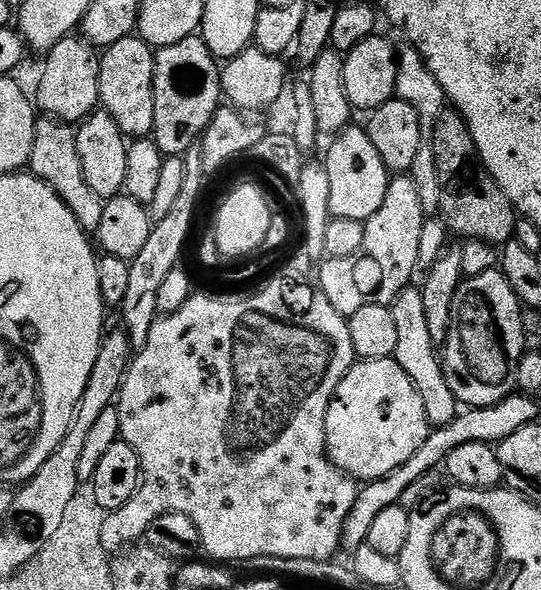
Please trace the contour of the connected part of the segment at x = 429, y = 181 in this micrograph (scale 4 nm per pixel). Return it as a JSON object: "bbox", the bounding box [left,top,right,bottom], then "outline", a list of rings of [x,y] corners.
{"bbox":[395,43,445,215],"outline":[[[407,43],[398,50],[399,70],[397,71],[397,87],[395,88],[395,97],[398,100],[409,103],[413,111],[421,119],[421,147],[417,151],[417,159],[413,159],[413,167],[409,171],[409,176],[417,183],[417,191],[421,195],[421,207],[424,214],[435,215],[439,213],[439,204],[441,203],[441,179],[437,179],[437,159],[433,155],[433,127],[437,115],[445,108],[445,98],[441,83],[429,71],[427,61],[415,49],[415,46]]]}

